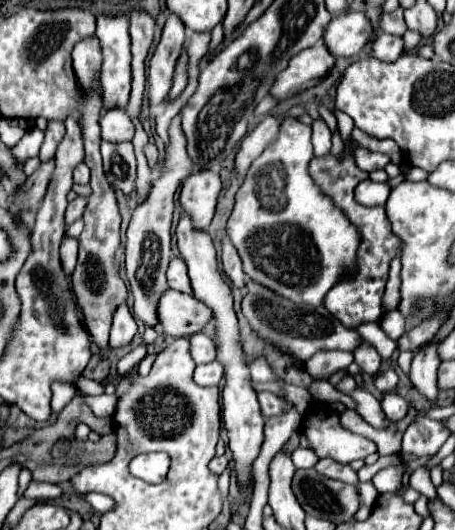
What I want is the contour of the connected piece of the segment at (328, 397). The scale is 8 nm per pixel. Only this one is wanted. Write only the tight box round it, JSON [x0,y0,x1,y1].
[307,380,355,409]

